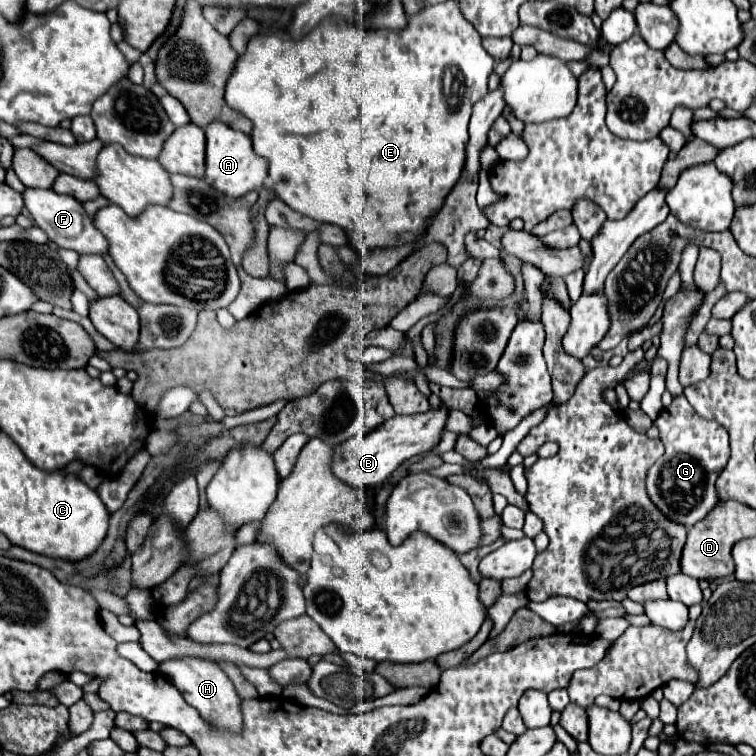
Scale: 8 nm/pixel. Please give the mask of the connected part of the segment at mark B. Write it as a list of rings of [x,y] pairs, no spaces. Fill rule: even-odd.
[[[442,406],[440,410],[428,410],[426,414],[416,414],[416,416],[394,416],[386,424],[378,426],[374,432],[368,432],[366,436],[350,438],[340,446],[336,446],[332,450],[334,454],[332,454],[330,470],[338,480],[358,490],[378,488],[406,460],[410,460],[412,456],[430,452],[440,442],[440,434],[444,430],[446,418],[448,418],[446,406]]]

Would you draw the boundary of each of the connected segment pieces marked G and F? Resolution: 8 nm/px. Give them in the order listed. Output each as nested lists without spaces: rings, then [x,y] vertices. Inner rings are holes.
[[[676,396],[672,404],[660,412],[654,424],[660,430],[666,452],[648,470],[648,496],[670,520],[690,528],[718,504],[716,478],[730,458],[728,432],[712,420],[702,420],[686,396]]]
[[[26,188],[22,196],[36,226],[40,226],[48,234],[48,238],[56,242],[60,248],[68,248],[78,254],[98,254],[98,256],[104,256],[108,252],[106,236],[100,230],[96,230],[92,218],[84,212],[82,204],[72,196],[54,194],[52,190],[40,190],[40,188]]]

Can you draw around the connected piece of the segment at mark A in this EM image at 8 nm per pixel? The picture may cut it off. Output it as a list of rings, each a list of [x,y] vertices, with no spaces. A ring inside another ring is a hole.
[[[224,122],[208,124],[206,128],[206,170],[202,180],[206,180],[214,190],[222,192],[224,196],[238,198],[250,190],[260,190],[266,182],[268,166],[266,160],[254,154],[250,136],[232,130]]]

